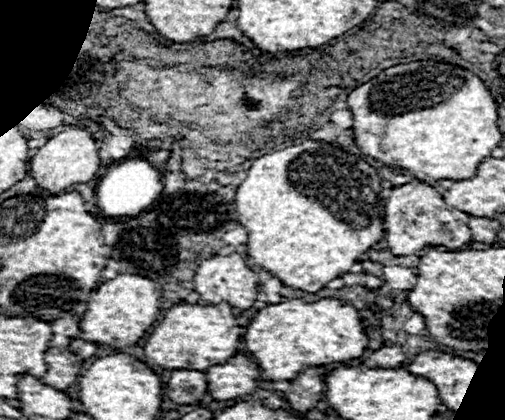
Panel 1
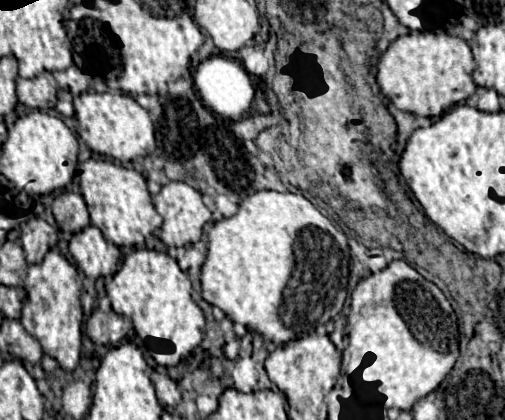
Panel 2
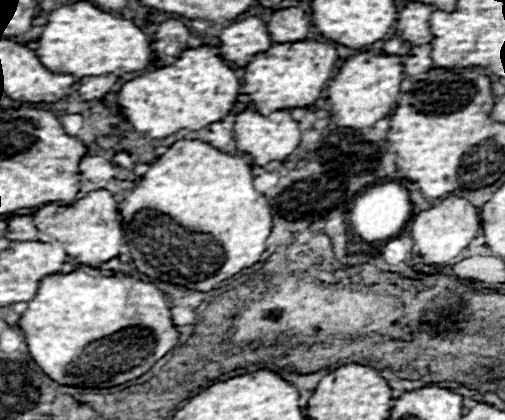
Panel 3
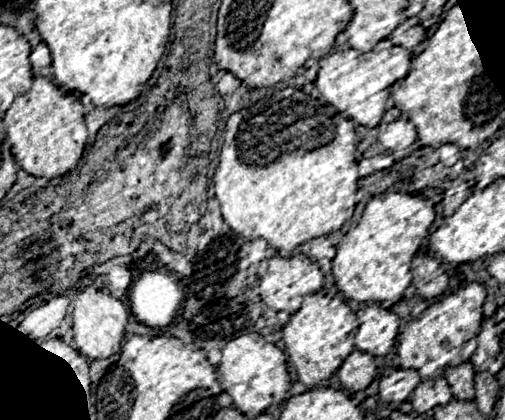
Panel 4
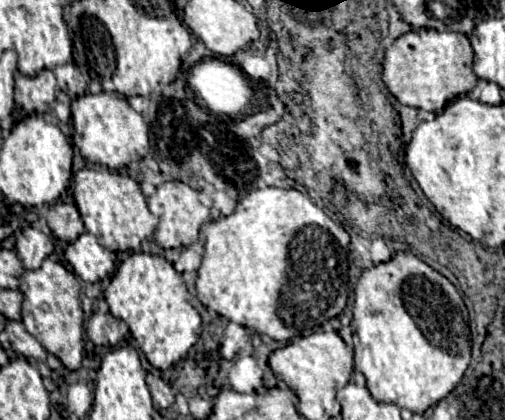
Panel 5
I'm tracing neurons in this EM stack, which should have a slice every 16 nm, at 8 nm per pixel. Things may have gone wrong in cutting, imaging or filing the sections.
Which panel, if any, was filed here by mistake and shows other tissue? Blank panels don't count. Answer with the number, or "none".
none

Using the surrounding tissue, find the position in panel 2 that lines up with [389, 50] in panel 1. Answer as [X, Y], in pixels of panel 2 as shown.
[453, 283]

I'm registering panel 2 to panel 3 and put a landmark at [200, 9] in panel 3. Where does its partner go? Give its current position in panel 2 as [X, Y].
[71, 305]

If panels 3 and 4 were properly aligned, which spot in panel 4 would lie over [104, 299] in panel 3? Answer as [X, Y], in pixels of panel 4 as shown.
[292, 42]

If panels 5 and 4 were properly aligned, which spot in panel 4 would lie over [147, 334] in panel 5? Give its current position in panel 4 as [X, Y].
[409, 237]

